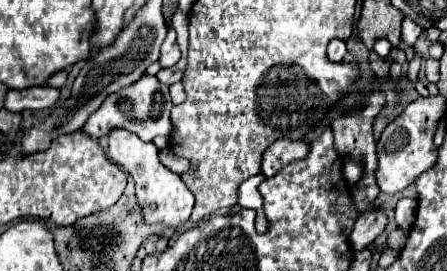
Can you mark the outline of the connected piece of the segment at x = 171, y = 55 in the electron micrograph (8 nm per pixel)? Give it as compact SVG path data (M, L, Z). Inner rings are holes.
M170 27L166 39L160 47L160 59L158 61L162 67L172 67L178 59L180 59L180 49L176 45L176 31L174 31L174 27Z

